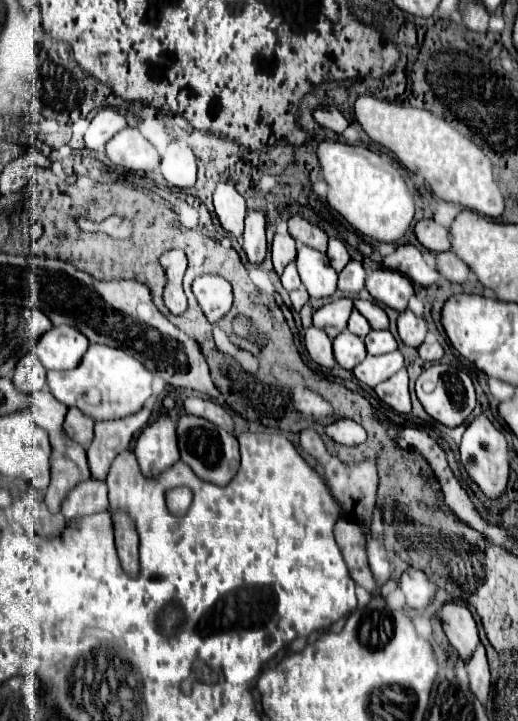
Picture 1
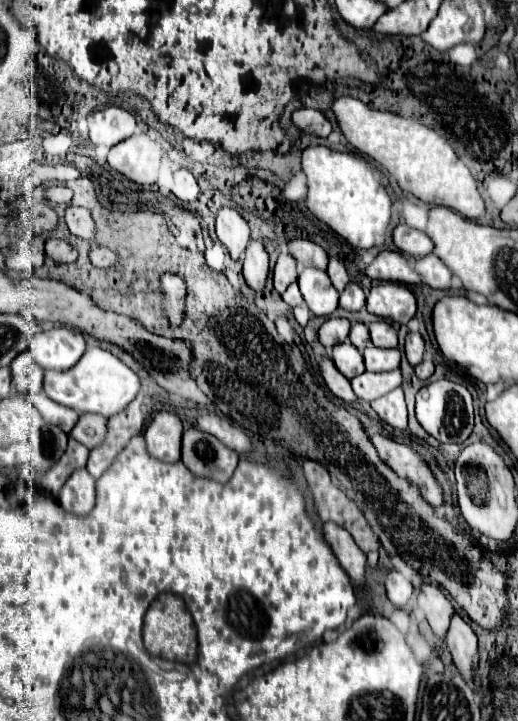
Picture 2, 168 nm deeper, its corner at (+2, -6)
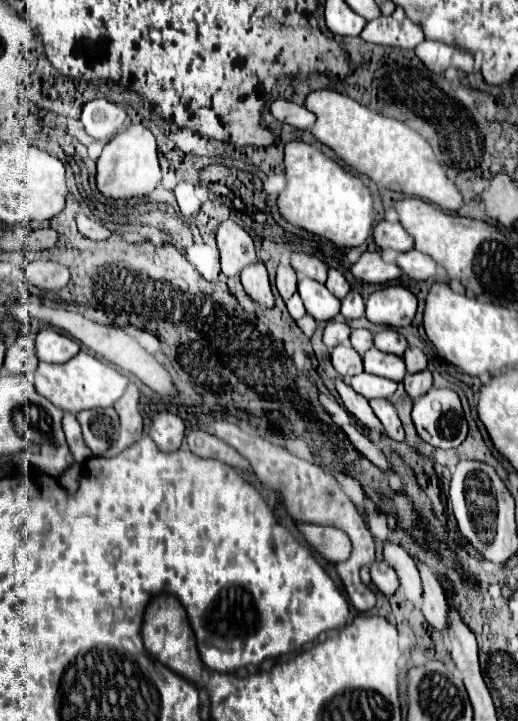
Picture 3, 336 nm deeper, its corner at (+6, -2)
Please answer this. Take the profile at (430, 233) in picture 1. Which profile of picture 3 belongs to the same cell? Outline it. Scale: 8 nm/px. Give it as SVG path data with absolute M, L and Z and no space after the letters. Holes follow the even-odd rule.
M378 222L374 228L374 242L378 248L392 248L396 252L408 252L414 244L410 234L398 222Z

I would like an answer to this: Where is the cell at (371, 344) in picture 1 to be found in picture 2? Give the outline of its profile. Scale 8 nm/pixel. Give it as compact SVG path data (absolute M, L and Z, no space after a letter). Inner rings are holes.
M368 344L362 354L364 354L366 370L370 372L384 372L400 366L400 352L396 348L376 348Z

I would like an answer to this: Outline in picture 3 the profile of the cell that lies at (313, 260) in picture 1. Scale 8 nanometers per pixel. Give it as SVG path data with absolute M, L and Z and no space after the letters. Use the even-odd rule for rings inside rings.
M310 278L300 280L298 294L304 302L306 312L318 322L330 322L340 312L340 300L334 298L334 294L330 294L326 286L316 280L310 280Z

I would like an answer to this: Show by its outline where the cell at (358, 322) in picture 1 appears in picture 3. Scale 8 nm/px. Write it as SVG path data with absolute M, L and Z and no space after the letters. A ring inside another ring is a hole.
M364 328L352 330L350 340L352 340L352 346L354 346L354 350L356 350L358 354L364 354L366 350L372 348L372 334L370 334L368 330L364 330Z

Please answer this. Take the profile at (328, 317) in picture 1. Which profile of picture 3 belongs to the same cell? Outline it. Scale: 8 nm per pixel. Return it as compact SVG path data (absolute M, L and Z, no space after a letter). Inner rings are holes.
M336 320L328 322L328 326L326 326L326 330L324 330L324 344L326 344L330 350L332 350L334 346L338 346L338 344L348 342L348 338L350 338L350 326L348 326L348 324L336 322Z

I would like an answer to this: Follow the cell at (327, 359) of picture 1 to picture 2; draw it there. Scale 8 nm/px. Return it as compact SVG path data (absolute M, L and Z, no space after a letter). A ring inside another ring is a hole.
M322 356L322 358L318 360L318 366L320 366L322 378L324 378L328 390L330 390L334 396L338 396L338 398L342 398L342 400L346 400L346 402L356 402L356 394L352 392L348 378L344 378L344 376L336 370L336 366L334 366L334 362L332 362L330 356Z

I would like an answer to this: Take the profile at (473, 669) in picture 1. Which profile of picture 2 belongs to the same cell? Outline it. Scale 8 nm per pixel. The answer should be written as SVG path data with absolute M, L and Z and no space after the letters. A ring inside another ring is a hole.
M458 614L452 618L452 624L450 624L450 630L446 636L446 644L452 652L454 664L456 664L458 672L462 674L462 678L466 682L472 682L476 668L478 668L478 662L476 662L478 640L476 640L476 634L470 628L470 624L466 624Z

